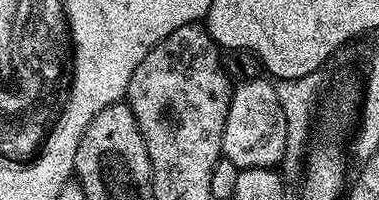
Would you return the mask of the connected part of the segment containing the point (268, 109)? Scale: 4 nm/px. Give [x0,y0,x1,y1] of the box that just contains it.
[223,77,287,170]

